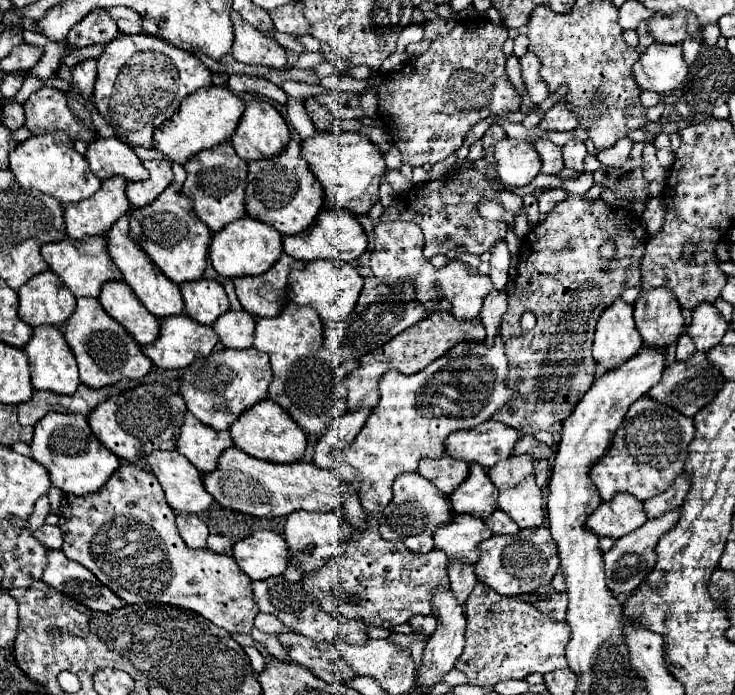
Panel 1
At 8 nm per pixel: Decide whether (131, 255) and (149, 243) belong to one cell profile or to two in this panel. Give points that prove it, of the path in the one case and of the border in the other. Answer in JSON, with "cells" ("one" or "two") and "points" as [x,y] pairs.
{"cells":"two","points":[[128,213],[130,237],[170,281],[179,284]]}

